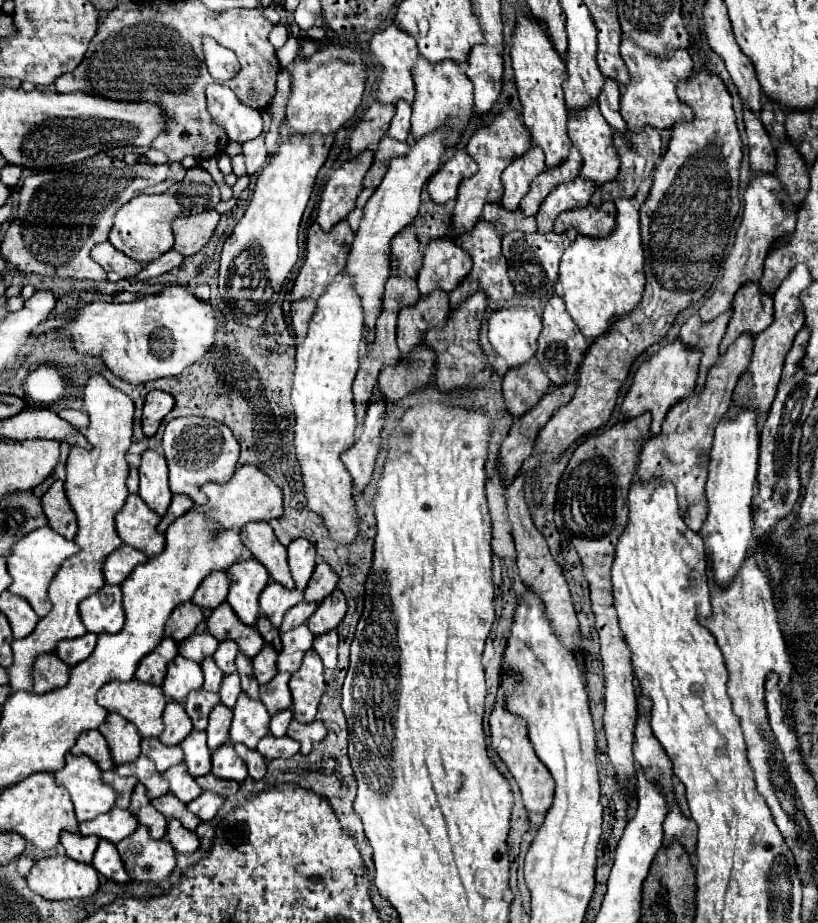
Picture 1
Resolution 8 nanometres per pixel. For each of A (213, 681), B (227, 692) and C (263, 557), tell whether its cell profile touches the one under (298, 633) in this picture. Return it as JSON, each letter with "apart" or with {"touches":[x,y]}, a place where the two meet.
{"A":"apart","B":"apart","C":"apart"}

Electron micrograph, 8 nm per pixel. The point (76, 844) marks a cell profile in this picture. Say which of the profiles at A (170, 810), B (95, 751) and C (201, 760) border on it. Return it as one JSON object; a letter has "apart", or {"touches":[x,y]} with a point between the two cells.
{"A":"apart","B":"apart","C":"apart"}

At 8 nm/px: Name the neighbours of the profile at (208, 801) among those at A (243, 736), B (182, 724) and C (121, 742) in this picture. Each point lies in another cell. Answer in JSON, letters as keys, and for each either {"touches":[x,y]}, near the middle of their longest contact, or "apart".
{"A":"apart","B":"apart","C":"apart"}

